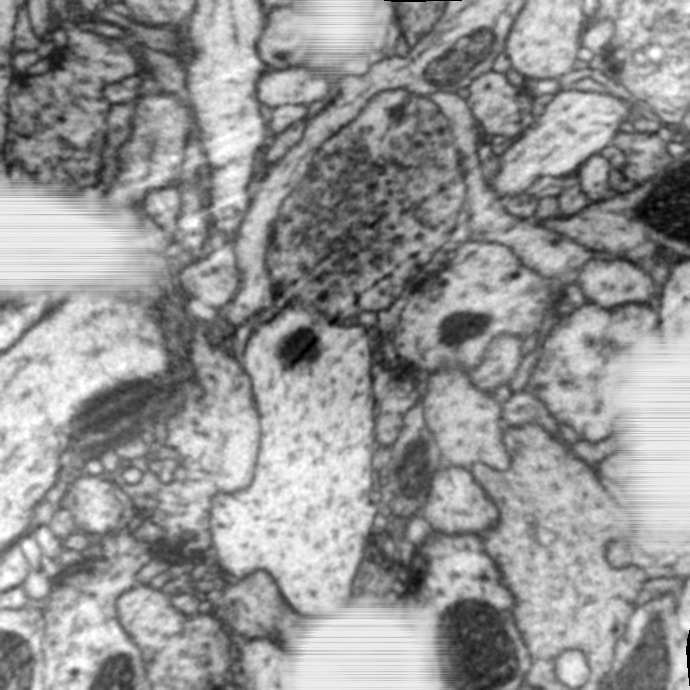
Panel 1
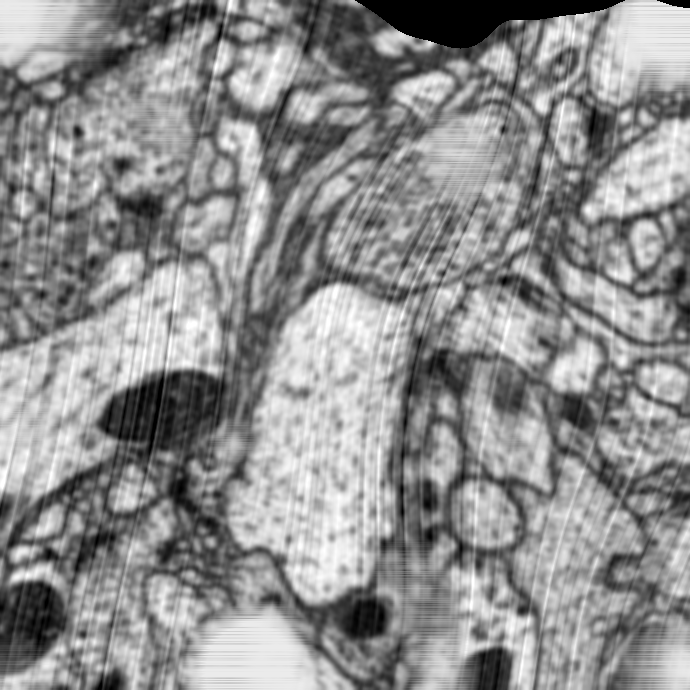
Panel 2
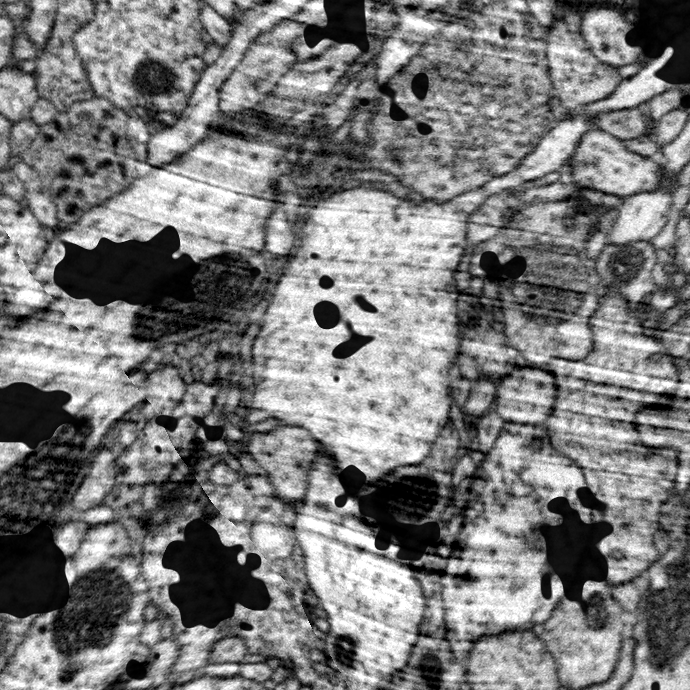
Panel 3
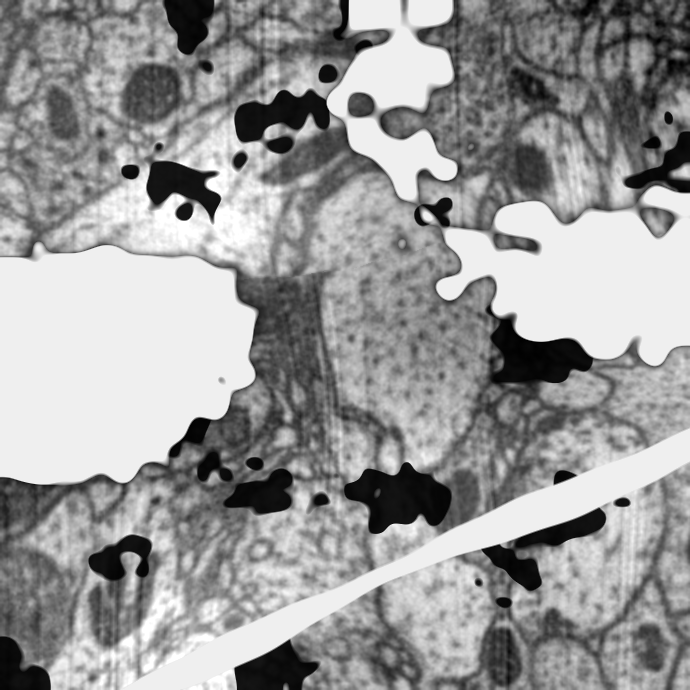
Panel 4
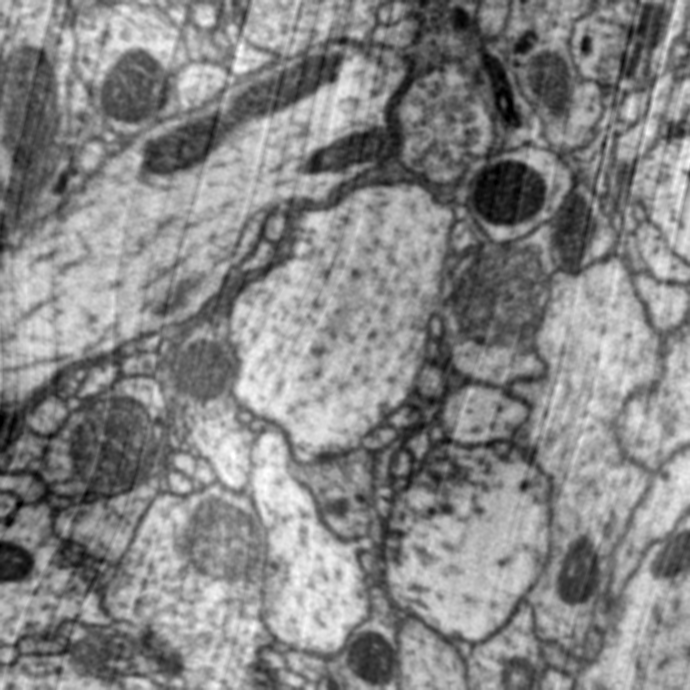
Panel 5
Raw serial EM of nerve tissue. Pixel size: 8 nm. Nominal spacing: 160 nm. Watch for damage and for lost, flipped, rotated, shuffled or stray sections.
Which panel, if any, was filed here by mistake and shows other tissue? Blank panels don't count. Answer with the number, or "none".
none

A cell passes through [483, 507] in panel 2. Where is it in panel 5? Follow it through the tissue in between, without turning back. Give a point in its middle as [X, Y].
[472, 415]

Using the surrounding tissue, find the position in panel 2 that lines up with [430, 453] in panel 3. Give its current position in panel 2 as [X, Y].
[379, 565]

